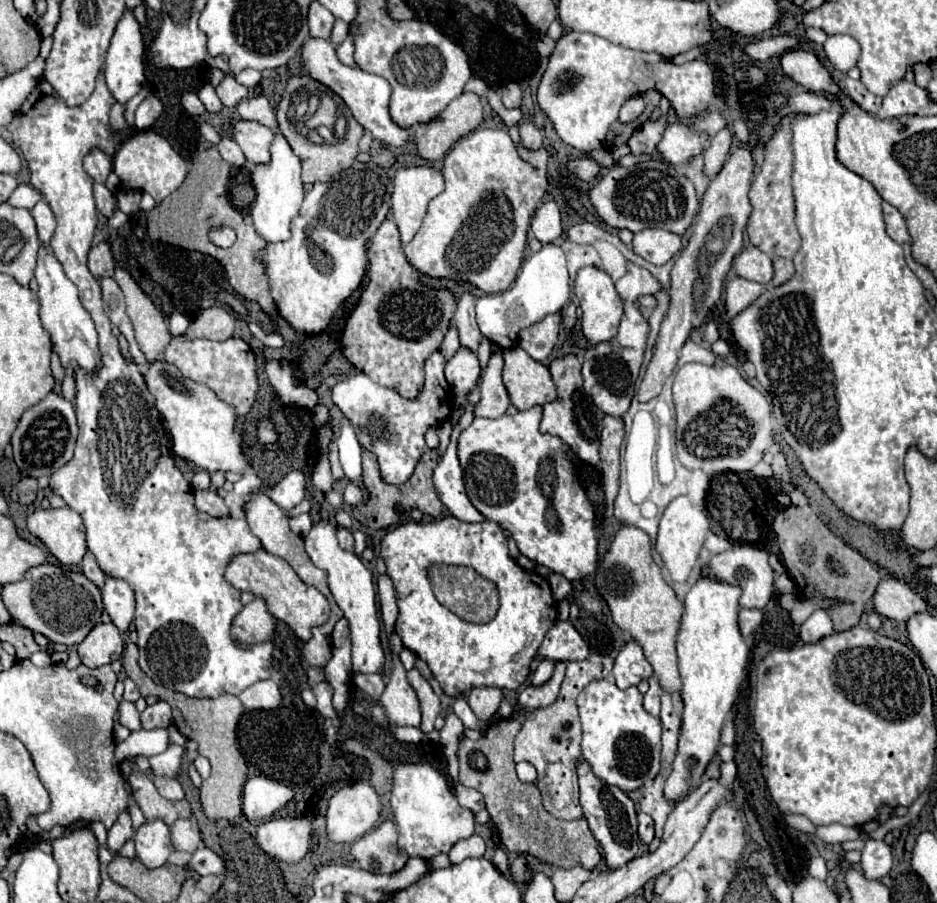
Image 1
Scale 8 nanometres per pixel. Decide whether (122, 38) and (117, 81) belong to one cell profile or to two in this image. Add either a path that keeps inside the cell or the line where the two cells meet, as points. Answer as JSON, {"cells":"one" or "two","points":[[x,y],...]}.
{"cells":"one","points":[[112,61]]}

